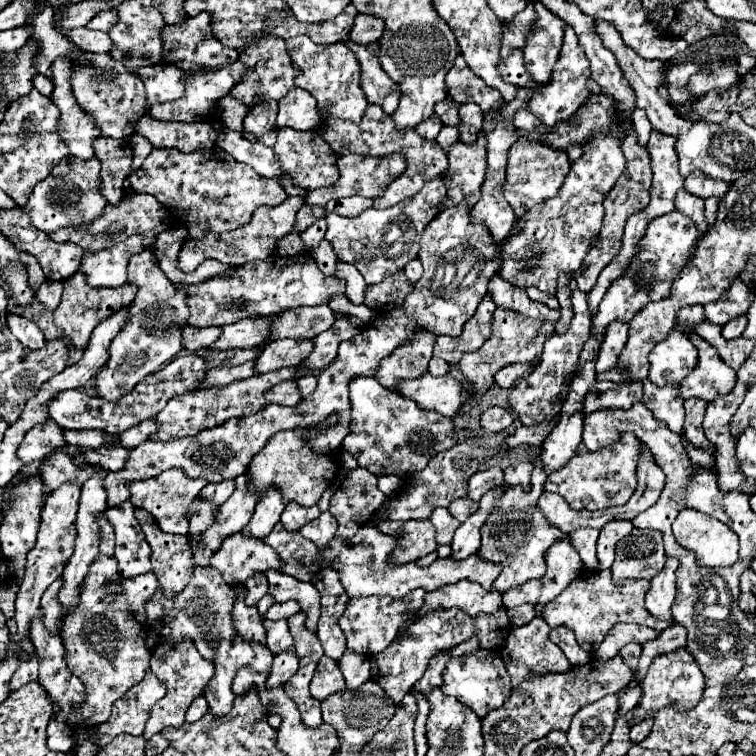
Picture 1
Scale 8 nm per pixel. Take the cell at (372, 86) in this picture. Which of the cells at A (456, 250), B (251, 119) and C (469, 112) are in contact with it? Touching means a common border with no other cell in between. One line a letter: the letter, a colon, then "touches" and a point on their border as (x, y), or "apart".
A: apart
B: apart
C: apart

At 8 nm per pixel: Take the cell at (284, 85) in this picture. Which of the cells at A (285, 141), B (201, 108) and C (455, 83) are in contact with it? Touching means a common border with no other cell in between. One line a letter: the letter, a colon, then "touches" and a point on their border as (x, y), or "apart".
A: apart
B: touches (241, 77)
C: apart

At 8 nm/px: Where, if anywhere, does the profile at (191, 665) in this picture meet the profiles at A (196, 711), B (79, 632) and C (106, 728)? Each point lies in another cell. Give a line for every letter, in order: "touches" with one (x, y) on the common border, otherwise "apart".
A: touches (190, 704)
B: touches (150, 658)
C: touches (158, 700)

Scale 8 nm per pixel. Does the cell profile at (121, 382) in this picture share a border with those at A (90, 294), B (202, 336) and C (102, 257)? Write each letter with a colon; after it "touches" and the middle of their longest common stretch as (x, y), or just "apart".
A: touches (134, 292)
B: touches (183, 336)
C: touches (128, 262)

